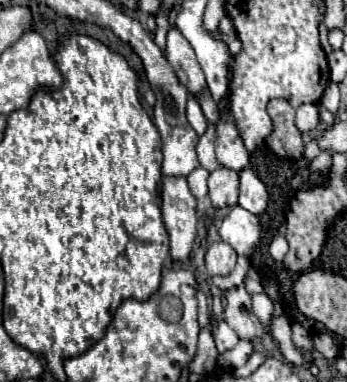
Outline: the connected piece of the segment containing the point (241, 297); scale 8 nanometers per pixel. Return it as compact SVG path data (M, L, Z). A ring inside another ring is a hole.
M239 284L237 288L225 290L223 296L227 298L225 306L225 322L237 332L241 340L257 340L269 334L269 326L265 326L253 312L251 296L245 290L245 284Z

